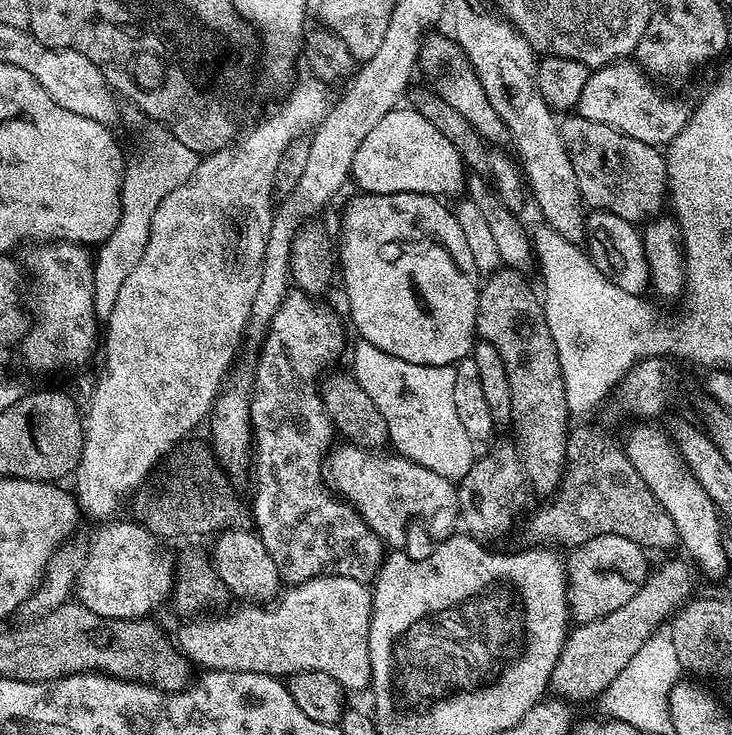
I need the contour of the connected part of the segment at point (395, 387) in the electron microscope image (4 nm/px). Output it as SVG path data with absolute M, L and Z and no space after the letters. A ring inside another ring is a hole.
M357 339L355 343L352 375L386 419L391 447L440 477L459 482L476 459L476 442L463 429L455 409L455 367L422 366L394 358L365 340Z

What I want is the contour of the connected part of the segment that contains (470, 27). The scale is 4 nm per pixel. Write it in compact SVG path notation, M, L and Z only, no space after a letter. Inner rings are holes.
M460 8L452 20L451 39L460 46L468 65L476 71L490 98L490 106L498 110L504 131L516 147L515 157L524 173L530 196L542 208L545 220L570 242L579 245L586 236L586 205L580 199L578 178L570 166L570 154L560 133L557 113L542 98L538 86L540 60L521 32L503 15L479 12L476 8Z

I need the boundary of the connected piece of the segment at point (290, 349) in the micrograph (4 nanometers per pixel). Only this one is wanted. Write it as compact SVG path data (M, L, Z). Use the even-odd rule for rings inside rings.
M290 290L278 306L278 310L271 323L268 324L268 330L263 337L264 349L260 352L260 357L256 360L256 377L250 383L250 418L252 419L252 438L254 441L254 476L256 472L256 493L250 496L250 507L252 510L252 519L254 521L255 531L258 533L262 546L270 550L270 558L274 558L274 566L278 566L278 574L285 585L295 586L304 584L307 580L313 580L319 576L341 576L342 578L354 578L365 582L375 581L376 573L380 570L380 565L386 555L386 545L380 539L378 534L365 520L350 507L344 503L339 496L333 494L326 487L322 473L326 468L326 457L330 451L330 445L333 443L334 429L332 419L324 412L324 403L320 397L318 381L340 360L340 355L344 352L344 324L340 321L340 316L331 308L324 304L323 299L315 296L307 296L299 290Z

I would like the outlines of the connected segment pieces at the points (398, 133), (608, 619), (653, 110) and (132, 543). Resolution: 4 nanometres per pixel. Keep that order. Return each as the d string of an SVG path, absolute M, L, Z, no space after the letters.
M410 106L390 110L390 114L366 134L362 146L358 146L358 154L354 154L350 176L354 184L356 180L361 193L417 192L437 198L456 198L466 188L466 165L458 150Z
M687 559L672 560L660 572L653 571L645 580L643 588L638 590L638 594L634 594L634 598L630 598L630 602L626 602L626 606L618 606L618 610L606 614L600 620L577 623L571 629L552 671L551 691L557 697L567 698L569 701L595 701L629 665L638 650L658 632L664 616L666 620L688 603L693 595L692 587L696 584L696 576L698 577L697 569Z
M631 59L615 60L613 64L589 71L588 81L586 86L582 86L582 94L578 98L575 111L590 122L602 122L602 126L610 126L630 138L638 138L638 142L667 146L686 126L690 115L690 104L679 100L676 96L667 96L656 84L659 83L654 82L653 77Z
M112 518L101 523L88 544L88 557L78 568L78 583L74 589L75 599L86 610L111 620L142 620L153 615L152 611L171 597L176 582L177 565L172 565L172 556L159 548L157 537L144 529L143 524L131 519Z

